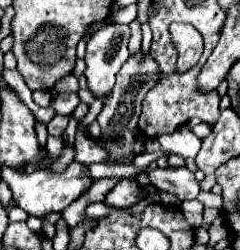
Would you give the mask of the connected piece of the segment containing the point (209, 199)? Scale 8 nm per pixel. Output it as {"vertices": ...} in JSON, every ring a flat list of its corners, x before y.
{"vertices":[[201,192,197,200,199,200,205,208,209,208,209,206,211,206,211,208,217,208,217,210,223,208,223,202,221,202,223,198,217,196,217,194,213,194,213,192]]}

